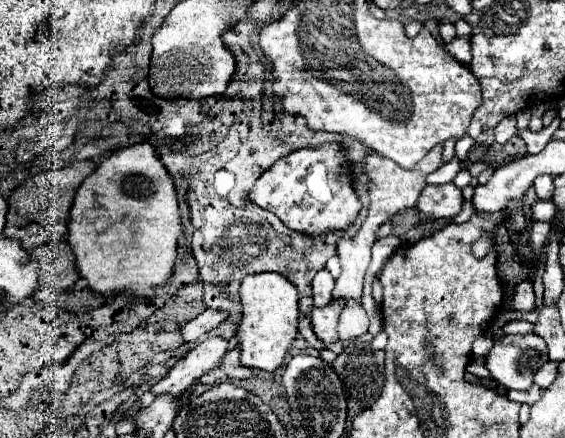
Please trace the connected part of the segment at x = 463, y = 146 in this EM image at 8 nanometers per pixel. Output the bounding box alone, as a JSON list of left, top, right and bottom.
[455,135,475,168]

